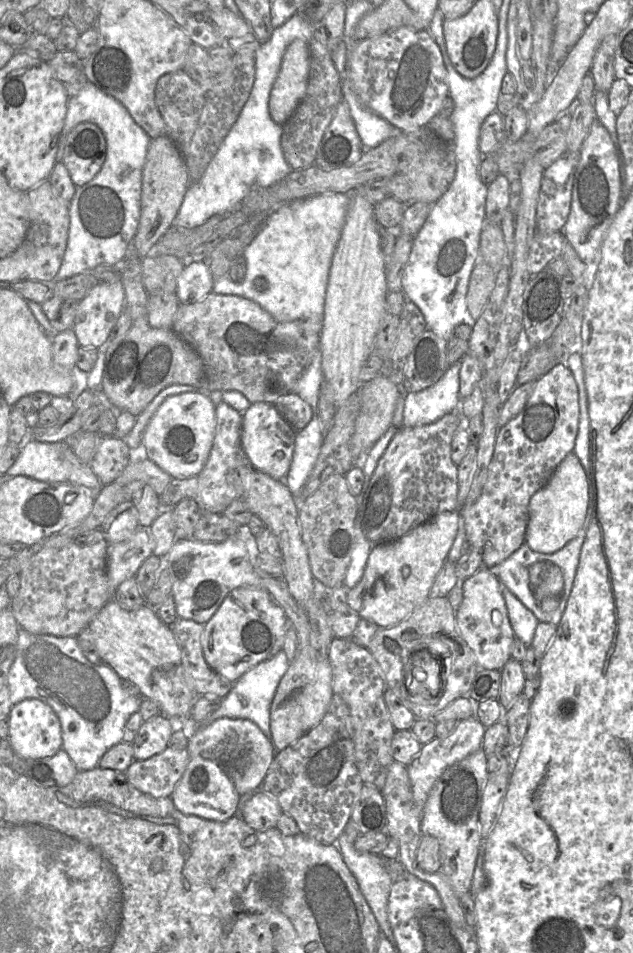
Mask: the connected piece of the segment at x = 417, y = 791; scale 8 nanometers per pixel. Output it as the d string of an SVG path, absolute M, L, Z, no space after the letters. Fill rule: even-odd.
M472 717L458 721L455 730L449 736L434 737L422 745L419 754L407 766L413 799L420 808L425 805L432 786L447 767L481 749L485 730L486 727L477 717Z

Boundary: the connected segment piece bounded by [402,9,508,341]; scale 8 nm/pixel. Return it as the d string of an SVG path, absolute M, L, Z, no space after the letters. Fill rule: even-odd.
M437 9L428 27L438 44L448 74L449 95L454 101L450 120L455 137L451 144L456 157L456 174L443 196L431 205L430 213L414 237L411 253L402 277L402 290L422 312L427 329L450 340L459 324L471 321L466 294L471 273L479 260L480 235L486 220L488 186L479 177L479 166L484 155L479 149L480 129L484 120L497 109L502 79L507 72L507 20L498 14L499 32L491 61L485 70L473 79L461 76L454 68L446 49L444 16Z

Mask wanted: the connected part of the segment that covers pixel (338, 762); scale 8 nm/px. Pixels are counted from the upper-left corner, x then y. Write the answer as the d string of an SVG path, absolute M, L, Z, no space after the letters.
M333 694L322 720L294 743L276 752L260 790L278 802L282 813L294 819L301 834L323 845L336 845L363 784L355 762L349 707L339 695Z

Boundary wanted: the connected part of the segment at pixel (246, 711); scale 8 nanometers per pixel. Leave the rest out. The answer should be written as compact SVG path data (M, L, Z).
M280 650L269 659L260 662L245 674L243 674L232 686L229 693L222 698L218 710L210 714L203 723L209 724L216 719L227 717L232 719L249 719L253 721L261 731L271 739L270 733L270 707L276 689L289 667L284 650Z

